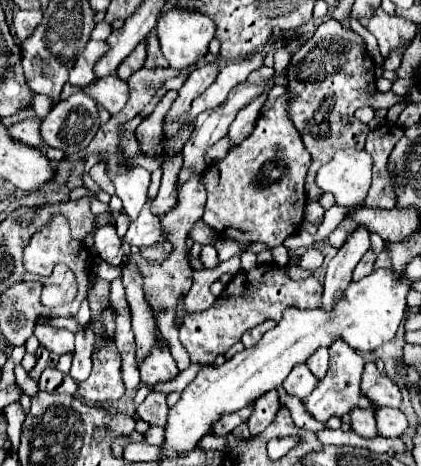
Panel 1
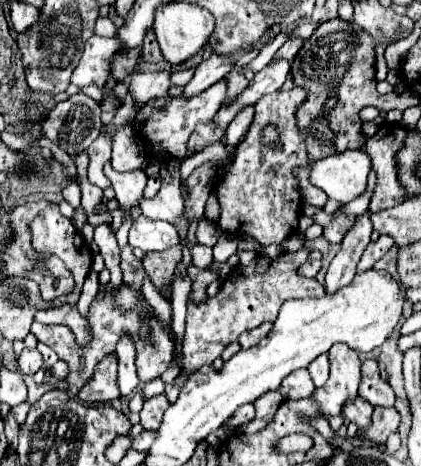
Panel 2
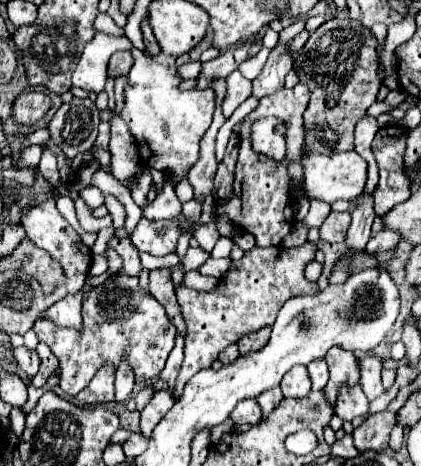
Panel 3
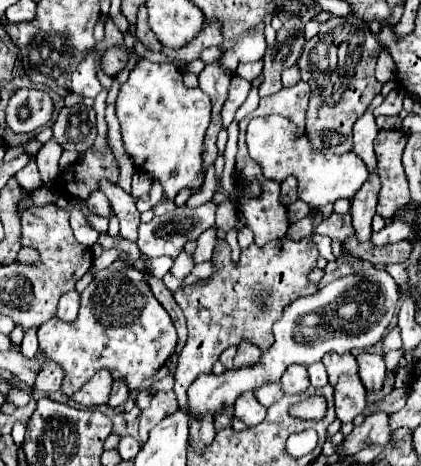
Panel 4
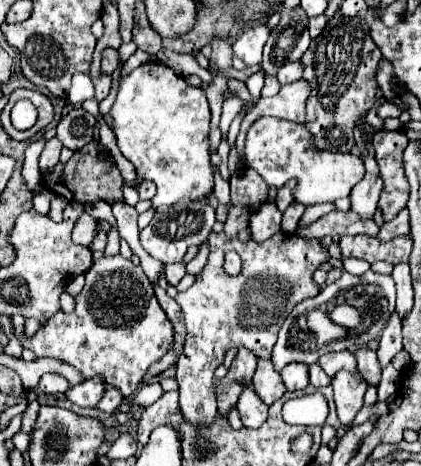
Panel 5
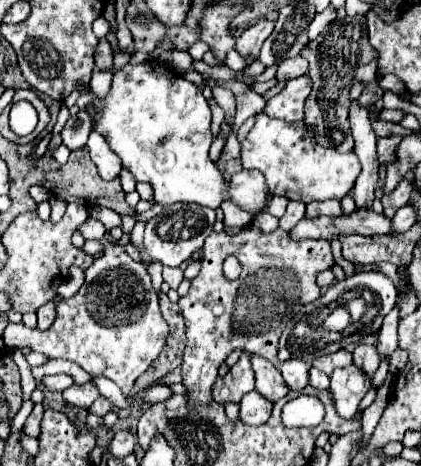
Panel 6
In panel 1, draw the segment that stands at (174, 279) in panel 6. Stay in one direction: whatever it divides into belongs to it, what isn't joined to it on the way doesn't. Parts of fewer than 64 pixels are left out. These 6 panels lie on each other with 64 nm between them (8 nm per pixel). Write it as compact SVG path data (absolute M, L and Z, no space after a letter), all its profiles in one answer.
M202 246L200 250L200 262L206 268L214 268L218 264L218 256L216 256L216 248L214 246Z

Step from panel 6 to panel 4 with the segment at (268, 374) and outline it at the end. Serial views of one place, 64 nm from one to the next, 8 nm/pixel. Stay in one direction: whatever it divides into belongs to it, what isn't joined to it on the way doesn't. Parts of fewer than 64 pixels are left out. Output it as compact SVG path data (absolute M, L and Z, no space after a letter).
M274 382L274 384L264 384L264 388L258 388L258 390L256 390L258 402L268 408L268 406L272 406L276 400L280 400L282 396L278 396L278 386L282 386L282 384L280 384L280 382Z

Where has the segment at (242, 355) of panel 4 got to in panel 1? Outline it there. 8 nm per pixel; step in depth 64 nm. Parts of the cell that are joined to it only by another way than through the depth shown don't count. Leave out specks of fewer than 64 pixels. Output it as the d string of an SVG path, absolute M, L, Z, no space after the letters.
M268 320L268 322L262 322L262 324L258 324L256 328L244 332L244 336L242 336L242 344L244 344L244 348L254 346L254 344L260 340L260 336L264 336L264 332L268 332L268 330L274 328L274 326L276 326L276 324L274 324L272 320Z

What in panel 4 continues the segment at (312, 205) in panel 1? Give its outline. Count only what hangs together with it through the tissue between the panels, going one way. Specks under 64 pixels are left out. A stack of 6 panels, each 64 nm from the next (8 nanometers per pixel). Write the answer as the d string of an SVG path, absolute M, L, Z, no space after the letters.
M332 212L328 218L324 218L318 226L314 226L314 234L326 234L332 240L344 240L352 236L352 224L350 214L336 214Z

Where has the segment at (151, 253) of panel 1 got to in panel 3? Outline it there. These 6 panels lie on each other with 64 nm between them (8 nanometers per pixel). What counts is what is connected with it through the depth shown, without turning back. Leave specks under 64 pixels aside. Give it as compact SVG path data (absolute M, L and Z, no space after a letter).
M160 270L160 272L150 272L150 294L166 308L168 318L172 318L174 326L178 328L178 332L182 332L182 336L186 334L186 324L180 312L180 306L176 302L176 294L174 294L174 284L170 280L170 272L172 270Z

